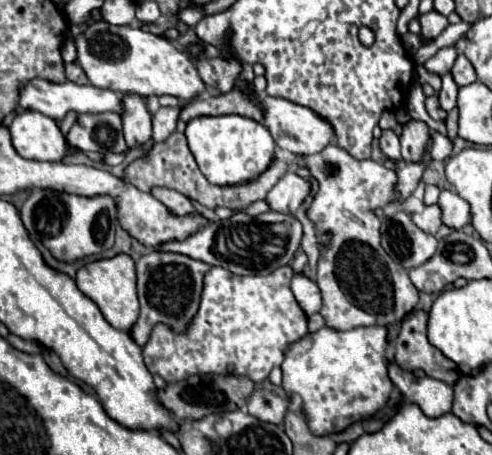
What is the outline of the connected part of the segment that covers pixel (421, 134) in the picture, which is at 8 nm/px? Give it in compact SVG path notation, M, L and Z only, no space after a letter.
M410 119L408 123L404 123L402 135L400 135L402 159L404 161L420 161L426 151L428 139L430 139L430 127L424 121Z

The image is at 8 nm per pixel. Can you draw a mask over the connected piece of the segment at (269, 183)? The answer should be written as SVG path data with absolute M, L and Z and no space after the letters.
M174 133L170 135L166 141L162 143L154 143L144 157L132 161L126 169L124 169L124 181L128 185L138 187L140 191L152 191L154 187L166 187L166 189L174 189L182 195L186 195L192 201L198 201L200 205L208 207L208 209L218 209L218 207L226 207L232 211L244 211L248 205L252 205L258 199L266 199L268 191L278 183L278 179L288 171L288 165L282 159L274 159L270 163L270 167L266 171L262 171L256 179L240 183L240 185L212 185L208 183L208 179L200 173L188 145L186 145L186 137L184 133Z

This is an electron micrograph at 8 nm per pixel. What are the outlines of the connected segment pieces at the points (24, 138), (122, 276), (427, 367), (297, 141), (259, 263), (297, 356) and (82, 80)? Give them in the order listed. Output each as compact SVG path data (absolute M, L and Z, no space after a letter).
M22 111L8 129L14 149L24 159L60 161L68 149L58 123L40 111Z
M120 253L110 259L98 259L90 261L84 267L76 271L76 285L78 289L90 297L106 317L110 325L114 325L120 331L130 331L134 321L138 319L138 297L136 297L136 271L134 271L134 259L126 253Z
M424 311L410 313L402 321L402 329L396 337L394 361L406 371L424 371L432 379L444 383L454 383L460 375L460 369L454 361L444 357L426 337L428 315Z
M264 97L260 99L260 103L264 105L264 125L268 127L268 131L272 133L280 149L290 151L294 155L314 155L334 143L336 133L332 125L312 109L296 105L288 99L276 99L276 97Z
M268 211L256 217L246 213L236 213L228 219L214 221L204 229L192 233L182 241L166 241L160 251L182 253L192 259L200 259L208 265L224 267L234 275L268 275L274 269L288 265L296 255L302 239L302 225L292 215Z
M322 327L316 333L294 341L284 351L282 387L288 393L298 393L308 413L312 433L324 435L344 429L350 421L370 417L386 405L392 393L392 381L386 371L386 329L350 329L332 331Z
M68 63L66 65L66 79L72 81L72 83L78 83L78 85L88 85L90 83L84 69L78 63Z

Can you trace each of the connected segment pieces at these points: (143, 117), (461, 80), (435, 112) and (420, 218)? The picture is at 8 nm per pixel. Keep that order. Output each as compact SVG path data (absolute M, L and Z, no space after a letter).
M120 95L122 105L122 125L124 139L128 147L144 145L152 137L152 115L146 109L146 103L138 95Z
M462 53L456 57L454 67L452 67L452 71L450 71L450 73L452 73L452 77L454 77L456 85L460 85L460 87L476 81L476 71L474 71L472 63L470 63Z
M430 95L430 97L426 97L426 111L428 111L428 115L434 119L434 121L444 121L446 119L446 113L440 109L440 105L438 105L438 95Z
M428 205L420 213L412 215L412 221L426 233L436 233L442 227L442 209L440 205Z

